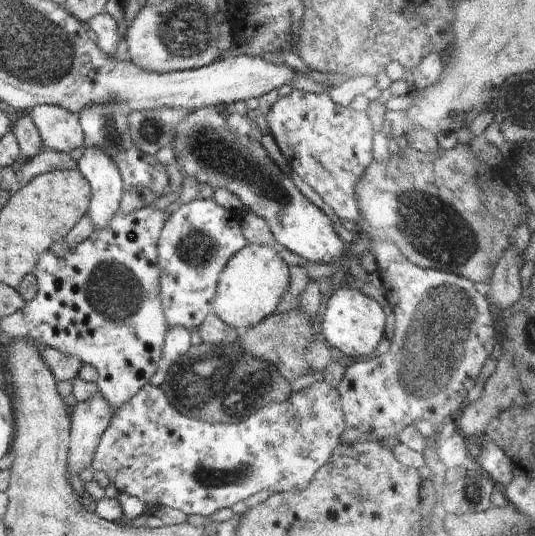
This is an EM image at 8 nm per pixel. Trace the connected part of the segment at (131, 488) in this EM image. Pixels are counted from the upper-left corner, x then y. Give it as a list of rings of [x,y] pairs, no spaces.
[[[325,381],[292,393],[290,399],[283,403],[268,403],[241,423],[216,425],[208,425],[207,422],[179,413],[160,386],[154,387],[148,383],[129,403],[114,411],[91,467],[96,472],[104,471],[118,491],[137,496],[146,506],[170,507],[187,516],[211,516],[262,489],[282,492],[304,490],[316,471],[329,461],[340,445],[340,433],[346,429],[337,389]]]

